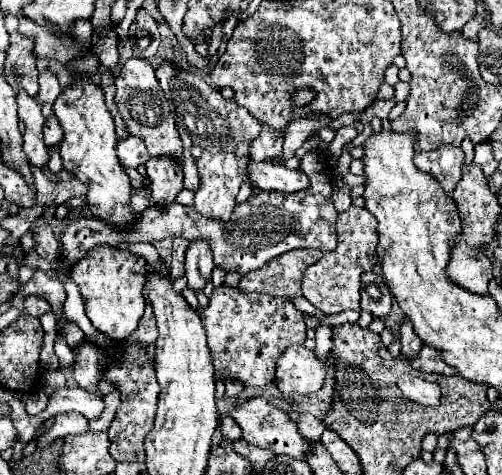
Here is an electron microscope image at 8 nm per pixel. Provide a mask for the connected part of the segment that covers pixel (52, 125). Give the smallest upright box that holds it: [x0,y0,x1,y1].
[42,116,62,146]

